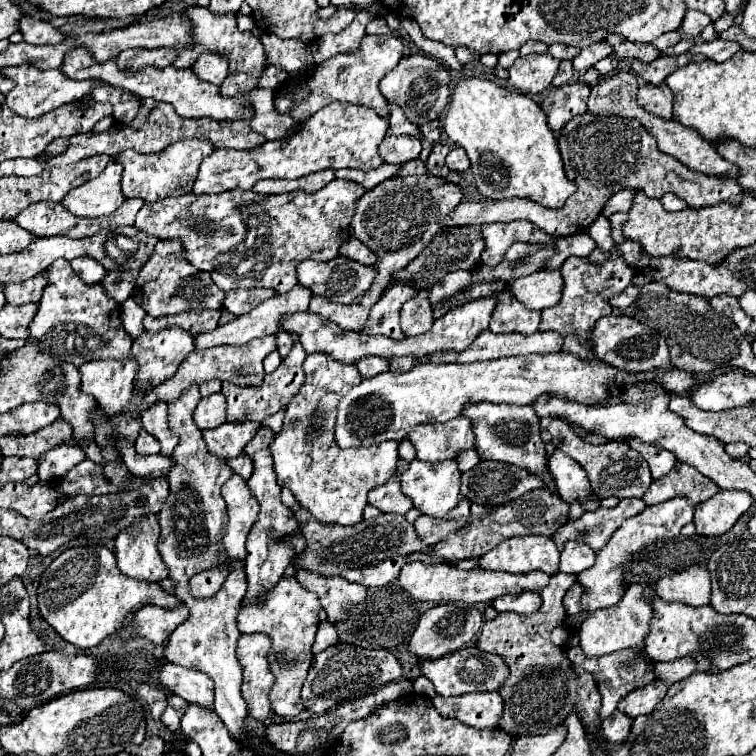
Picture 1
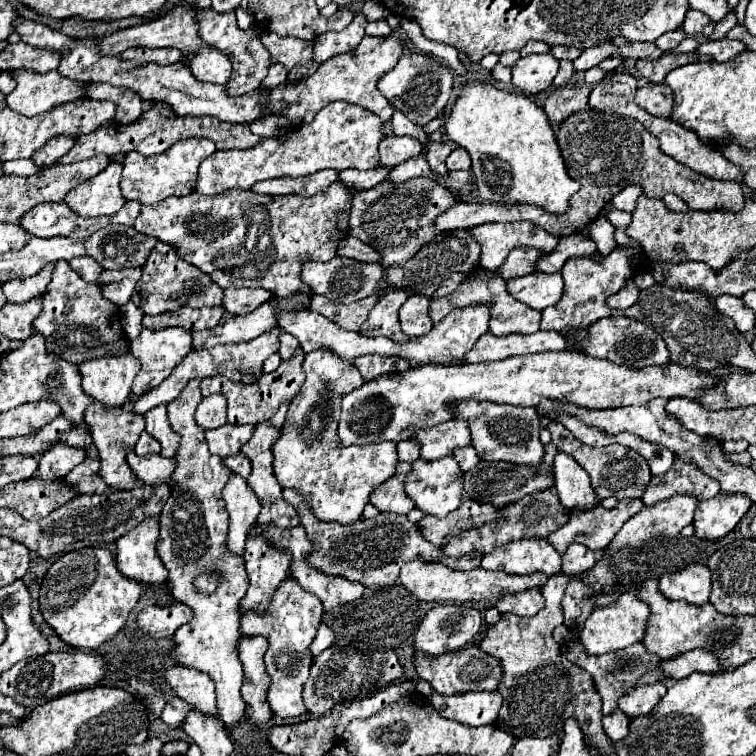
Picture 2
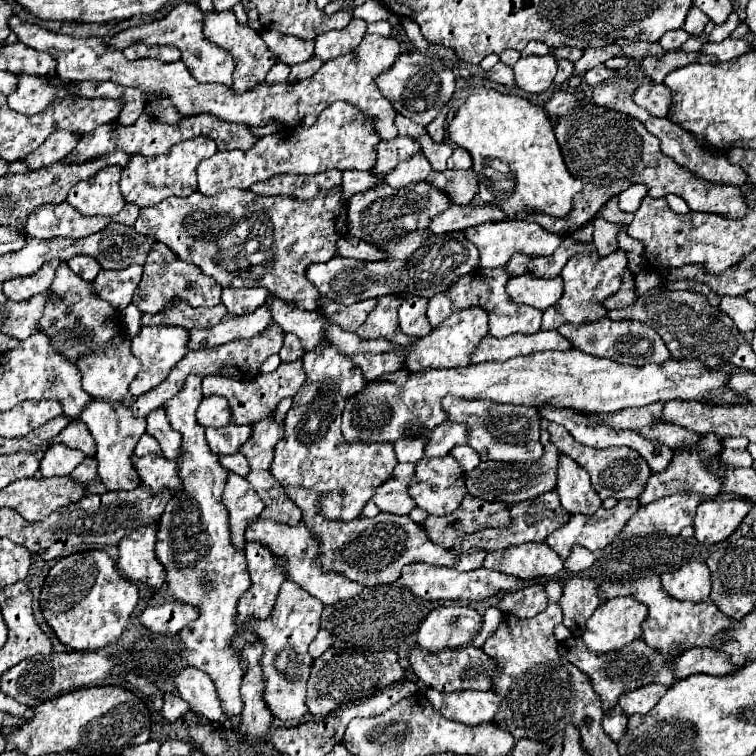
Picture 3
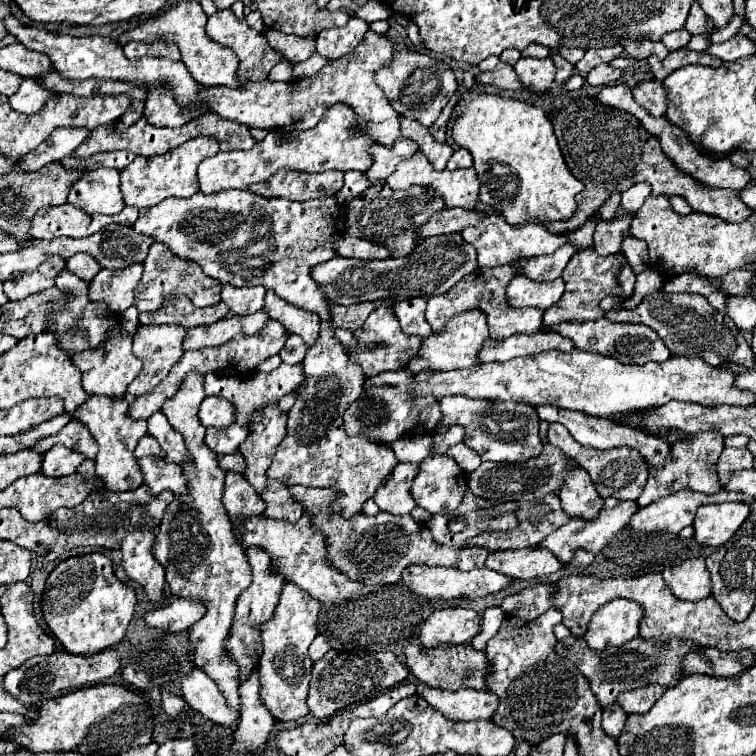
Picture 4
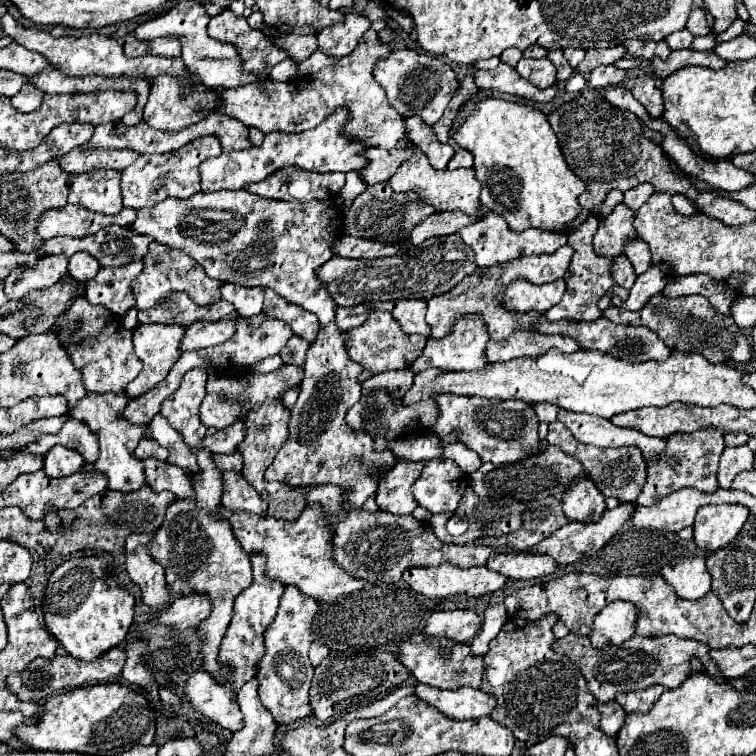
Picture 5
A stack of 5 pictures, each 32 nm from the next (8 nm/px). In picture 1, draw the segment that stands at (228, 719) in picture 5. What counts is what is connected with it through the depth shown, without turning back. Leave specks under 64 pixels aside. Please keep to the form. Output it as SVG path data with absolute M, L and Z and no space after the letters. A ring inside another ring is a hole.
M164 664L160 670L160 682L188 704L198 704L208 710L214 708L214 682L200 670L178 664Z

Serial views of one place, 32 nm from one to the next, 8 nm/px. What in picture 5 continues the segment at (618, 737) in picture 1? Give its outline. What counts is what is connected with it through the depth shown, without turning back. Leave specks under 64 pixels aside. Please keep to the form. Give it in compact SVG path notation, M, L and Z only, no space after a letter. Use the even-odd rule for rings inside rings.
M594 702L594 706L600 712L600 726L598 728L608 736L618 734L618 730L622 728L622 722L626 718L626 712L622 710L622 706L618 706L618 702L606 702L606 704Z

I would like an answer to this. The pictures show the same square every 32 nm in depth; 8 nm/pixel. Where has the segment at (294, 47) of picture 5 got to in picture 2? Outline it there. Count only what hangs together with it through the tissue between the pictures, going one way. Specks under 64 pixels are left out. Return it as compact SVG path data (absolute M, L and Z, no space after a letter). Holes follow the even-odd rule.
M262 32L260 38L262 38L264 46L270 50L274 62L284 64L288 70L292 70L294 66L298 66L302 62L312 60L312 46L314 46L312 42L276 36L274 32Z

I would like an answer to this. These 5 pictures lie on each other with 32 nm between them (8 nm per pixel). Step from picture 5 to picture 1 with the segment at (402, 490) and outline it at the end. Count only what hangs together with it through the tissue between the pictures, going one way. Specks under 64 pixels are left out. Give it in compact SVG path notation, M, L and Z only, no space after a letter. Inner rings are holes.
M392 476L386 484L370 490L368 502L376 506L380 512L394 512L394 514L406 514L412 508L412 500L402 494L398 476Z

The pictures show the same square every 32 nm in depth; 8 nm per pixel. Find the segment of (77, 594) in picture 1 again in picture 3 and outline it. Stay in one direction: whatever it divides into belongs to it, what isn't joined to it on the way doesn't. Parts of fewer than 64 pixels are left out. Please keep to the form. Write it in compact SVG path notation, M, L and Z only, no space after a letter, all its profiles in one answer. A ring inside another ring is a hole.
M104 550L72 554L56 562L48 572L40 594L44 620L54 630L58 640L74 652L92 652L116 642L126 630L136 602L138 588L118 576L112 558Z

